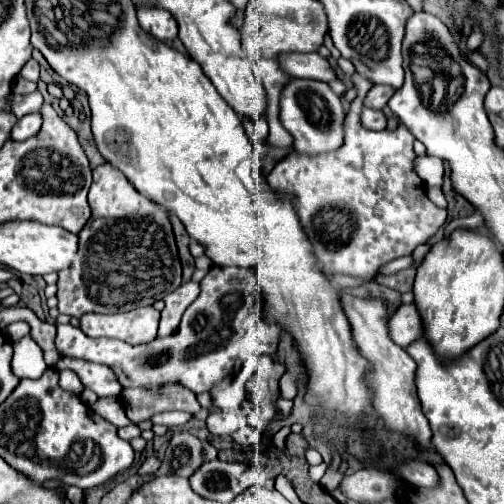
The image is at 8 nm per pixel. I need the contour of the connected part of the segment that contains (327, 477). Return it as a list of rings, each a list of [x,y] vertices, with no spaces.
[[[328,468],[326,474],[324,474],[322,480],[320,480],[320,484],[322,484],[328,492],[332,492],[334,488],[338,488],[340,482],[342,482],[342,474],[340,474],[340,470],[334,470],[334,468]]]

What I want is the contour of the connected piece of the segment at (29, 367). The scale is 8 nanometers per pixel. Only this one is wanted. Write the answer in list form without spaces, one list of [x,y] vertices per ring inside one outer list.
[[[28,336],[14,342],[14,358],[12,358],[12,372],[18,378],[30,378],[36,380],[46,370],[42,348]]]

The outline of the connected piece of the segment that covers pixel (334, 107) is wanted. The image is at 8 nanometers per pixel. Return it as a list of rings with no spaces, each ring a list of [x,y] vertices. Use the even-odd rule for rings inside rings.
[[[294,78],[286,90],[282,90],[280,118],[284,128],[294,136],[294,150],[306,156],[318,156],[338,150],[344,142],[344,106],[340,98],[330,90],[326,82],[298,80]]]

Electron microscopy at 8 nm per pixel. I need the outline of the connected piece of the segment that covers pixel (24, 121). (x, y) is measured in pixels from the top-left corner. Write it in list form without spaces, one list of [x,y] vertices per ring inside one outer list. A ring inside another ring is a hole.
[[[40,112],[26,114],[26,116],[22,116],[22,118],[16,122],[16,126],[14,126],[14,130],[12,130],[12,138],[14,138],[14,140],[28,140],[28,138],[36,136],[40,128],[42,128],[42,114],[40,114]]]

